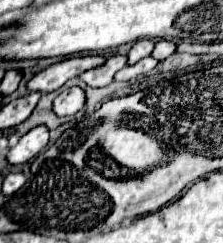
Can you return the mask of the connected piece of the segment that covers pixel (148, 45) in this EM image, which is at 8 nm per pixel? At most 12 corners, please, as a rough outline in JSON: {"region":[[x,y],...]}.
{"region":[[141,39],[127,53],[129,65],[151,55],[155,41]]}

